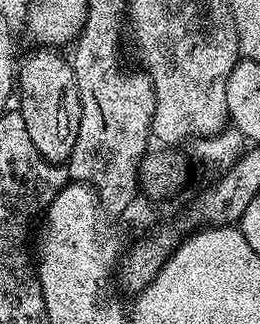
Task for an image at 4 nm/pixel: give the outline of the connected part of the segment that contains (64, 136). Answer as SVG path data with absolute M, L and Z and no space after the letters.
M36 48L36 51L25 62L23 59L18 66L18 112L22 120L26 120L26 129L30 140L34 140L34 148L38 148L40 155L53 164L67 163L70 152L74 152L74 140L78 140L78 124L82 120L82 104L74 68L71 61L60 54L63 53L56 48Z

